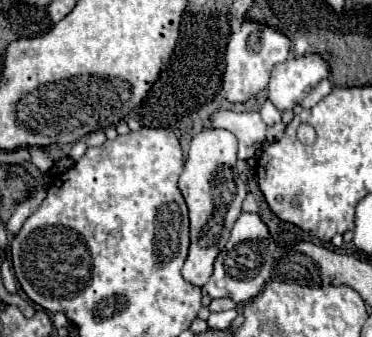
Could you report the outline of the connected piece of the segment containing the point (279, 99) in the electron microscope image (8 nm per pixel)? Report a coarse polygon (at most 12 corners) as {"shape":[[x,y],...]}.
{"shape":[[319,53],[275,65],[269,101],[287,111],[331,75]]}

